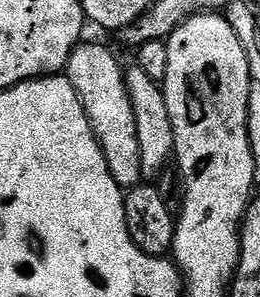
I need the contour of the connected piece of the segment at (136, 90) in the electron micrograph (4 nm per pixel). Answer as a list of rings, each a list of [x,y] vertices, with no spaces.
[[[111,32],[108,35],[107,39],[102,39],[101,45],[107,58],[114,63],[119,78],[123,81],[127,102],[130,105],[130,116],[133,120],[133,132],[137,136],[139,161],[144,167],[155,168],[168,157],[171,149],[166,89],[153,84],[153,80],[143,63],[143,56],[138,45],[135,47],[133,43],[123,40],[123,36],[117,32]]]

